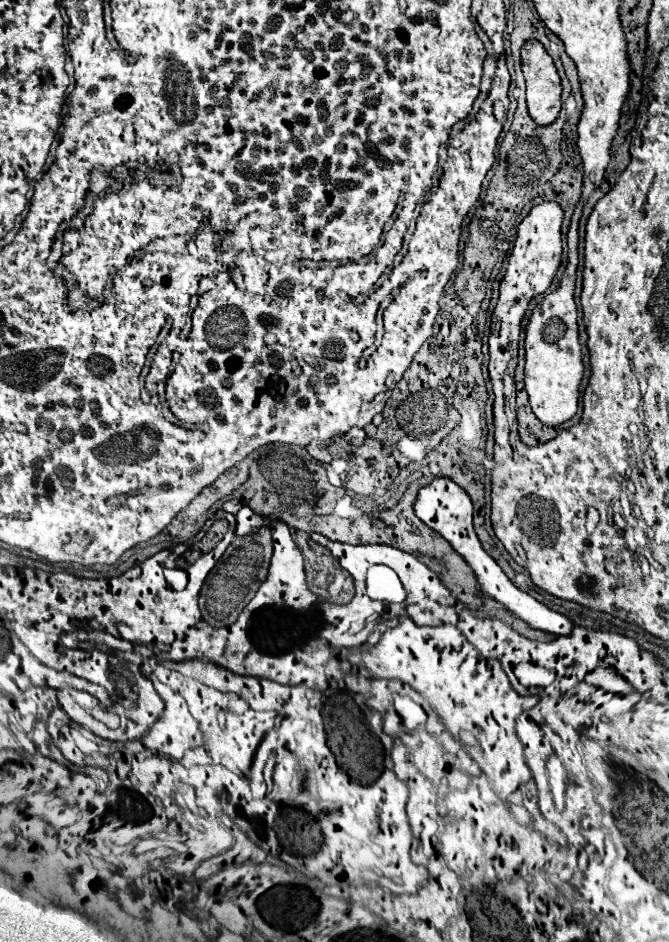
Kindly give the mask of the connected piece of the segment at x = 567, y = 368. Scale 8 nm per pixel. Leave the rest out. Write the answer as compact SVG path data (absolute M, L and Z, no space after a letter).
M574 256L572 262L568 262L566 274L562 280L564 286L558 286L556 290L556 294L560 294L562 298L552 300L552 294L546 294L540 306L536 306L536 310L532 312L532 318L526 326L524 390L528 392L534 414L546 426L560 426L578 412L580 384L584 378L584 362L582 362L582 346L580 346L580 334L578 334L578 310L574 302L576 268L578 268L578 256Z

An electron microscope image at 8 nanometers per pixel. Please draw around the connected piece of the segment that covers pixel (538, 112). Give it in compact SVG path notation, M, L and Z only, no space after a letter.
M528 40L520 52L526 78L528 114L540 126L552 124L562 108L562 84L554 60L538 40Z

